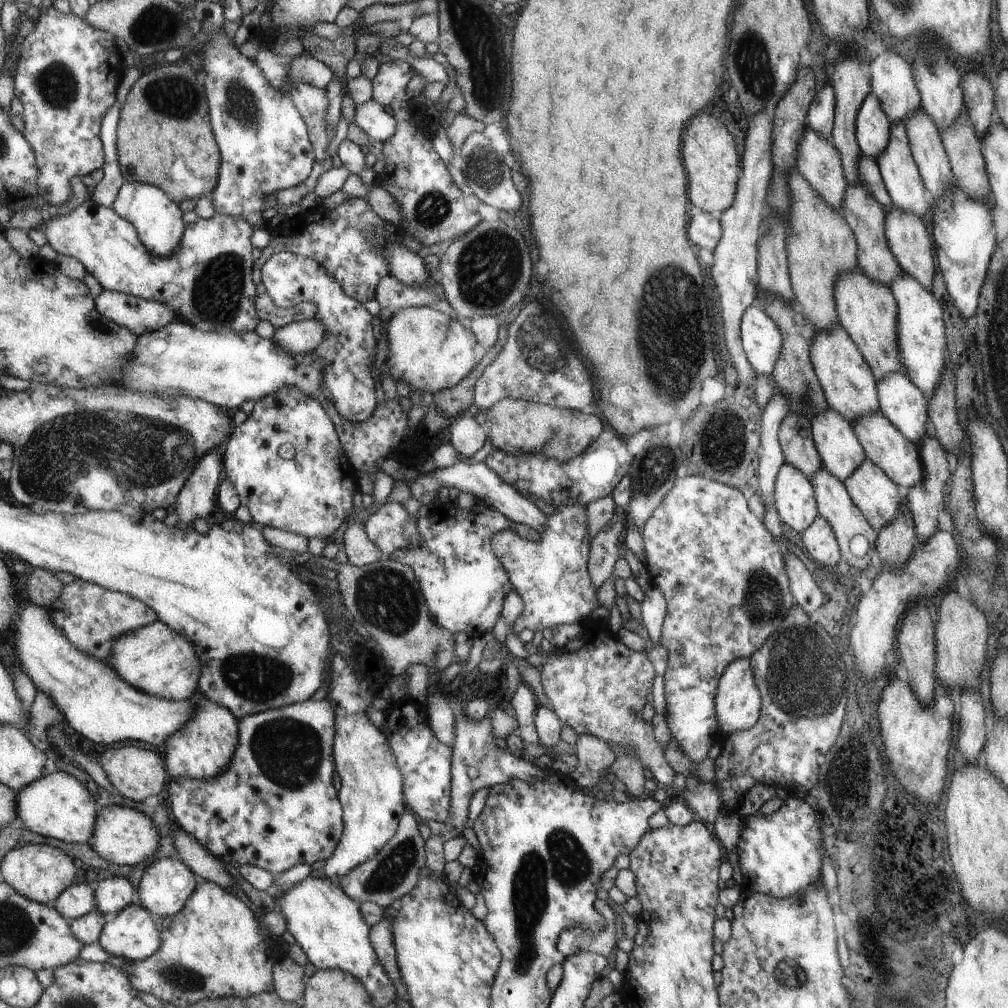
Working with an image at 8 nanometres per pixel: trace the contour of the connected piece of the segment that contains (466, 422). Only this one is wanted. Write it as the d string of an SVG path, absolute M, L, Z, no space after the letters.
M459 414L455 416L448 427L449 442L457 454L463 458L470 458L479 451L487 436L481 426L480 417L469 416L469 414Z

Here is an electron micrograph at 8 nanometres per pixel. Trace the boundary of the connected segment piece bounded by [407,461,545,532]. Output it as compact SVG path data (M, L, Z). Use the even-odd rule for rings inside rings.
M458 461L451 464L451 466L447 466L447 468L436 468L429 474L418 474L413 482L407 484L411 497L421 502L425 509L431 508L433 498L439 487L455 488L459 493L467 493L473 496L475 501L485 501L487 505L497 509L499 513L502 513L512 522L529 526L537 532L543 530L543 524L545 524L544 508L537 503L531 502L527 496L521 496L517 490L513 490L493 470L489 470L483 462L468 465Z

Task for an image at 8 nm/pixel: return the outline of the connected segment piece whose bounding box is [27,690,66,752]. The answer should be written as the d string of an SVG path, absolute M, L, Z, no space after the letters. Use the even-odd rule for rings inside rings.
M38 690L35 703L31 707L31 722L29 722L27 736L37 748L48 752L51 746L48 736L49 727L63 724L65 718L63 710L59 708L59 704L55 702L54 698L51 698L51 694Z

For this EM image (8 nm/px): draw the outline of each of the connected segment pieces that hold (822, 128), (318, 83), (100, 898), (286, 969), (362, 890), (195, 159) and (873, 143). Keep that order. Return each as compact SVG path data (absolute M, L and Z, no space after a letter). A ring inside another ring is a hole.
M827 81L810 104L810 110L806 114L806 127L829 140L833 134L836 103L833 86Z
M303 53L294 56L294 62L290 68L291 80L303 82L313 87L326 89L327 84L333 80L333 72L322 64Z
M113 876L113 878L105 878L101 882L94 880L94 892L96 909L103 914L113 914L113 912L119 914L125 908L131 906L133 902L133 896L135 896L135 888L131 881L123 876Z
M279 960L273 969L274 992L280 1000L298 1002L303 995L303 967L293 960Z
M403 812L399 820L399 827L391 839L383 844L380 852L371 857L366 863L359 864L349 875L335 883L342 889L342 892L351 900L359 904L363 902L373 902L381 909L387 908L393 900L404 896L417 884L419 870L426 866L423 838L417 829L419 820L410 812Z
M175 61L175 64L171 64L171 66L161 66L161 68L156 67L155 70L151 70L151 72L147 72L147 74L140 76L129 91L124 107L122 108L121 119L118 125L118 148L119 162L126 182L136 181L157 186L158 188L161 188L171 200L179 204L183 200L188 200L189 198L201 199L205 194L208 194L209 192L213 193L215 188L218 188L222 168L222 153L218 141L216 140L213 124L210 118L210 105L202 74L198 73L196 68L193 68L189 62Z
M874 95L867 96L858 110L855 128L859 151L873 160L882 154L890 140L891 124L882 108L879 108L880 103Z

